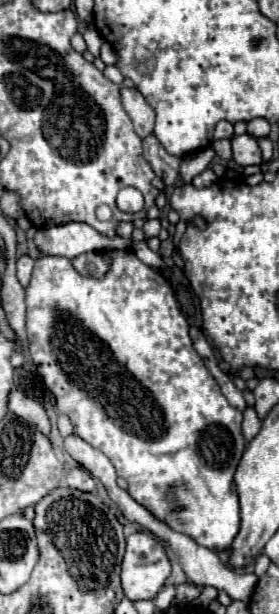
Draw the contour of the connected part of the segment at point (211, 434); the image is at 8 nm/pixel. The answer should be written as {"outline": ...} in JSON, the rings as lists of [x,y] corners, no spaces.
{"outline":[[[113,250],[113,264],[111,270],[105,274],[103,280],[85,278],[81,276],[73,266],[69,258],[61,256],[43,256],[35,260],[33,276],[29,286],[25,288],[27,294],[27,338],[29,338],[29,354],[37,366],[37,372],[41,374],[45,386],[55,396],[55,412],[69,416],[75,434],[81,436],[85,442],[89,442],[93,448],[101,450],[111,464],[117,470],[117,476],[123,476],[129,484],[129,494],[145,506],[155,518],[163,520],[167,526],[171,526],[175,532],[187,534],[189,538],[197,540],[197,544],[209,548],[209,550],[223,550],[229,548],[235,534],[239,532],[239,504],[237,504],[237,490],[233,484],[235,468],[241,460],[241,454],[245,450],[245,440],[241,434],[241,420],[243,414],[237,412],[237,408],[231,408],[231,404],[221,394],[219,384],[209,376],[209,370],[205,368],[205,362],[197,352],[193,352],[193,340],[189,336],[189,324],[185,316],[179,310],[179,304],[175,300],[173,288],[169,282],[153,268],[143,264],[133,250]]]}

